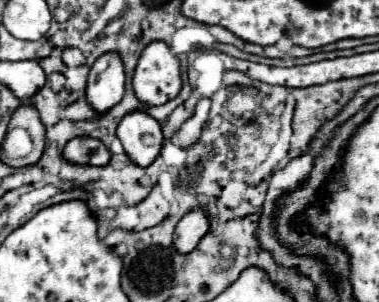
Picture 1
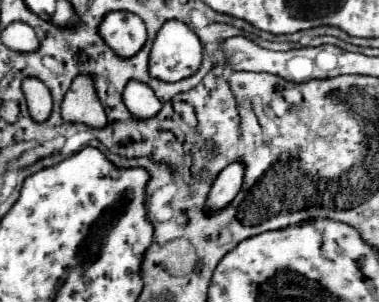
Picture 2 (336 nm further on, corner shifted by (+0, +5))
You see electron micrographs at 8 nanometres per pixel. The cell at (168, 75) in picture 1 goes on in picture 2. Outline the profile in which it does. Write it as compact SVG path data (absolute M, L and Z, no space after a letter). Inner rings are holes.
M167 21L153 43L149 73L161 81L179 81L191 77L201 65L203 45L185 23Z

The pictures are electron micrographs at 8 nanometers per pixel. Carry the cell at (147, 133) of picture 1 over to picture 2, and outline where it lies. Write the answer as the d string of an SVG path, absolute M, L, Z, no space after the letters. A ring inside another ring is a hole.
M131 79L131 83L127 83L127 87L123 91L123 101L125 101L127 109L133 113L133 117L137 117L137 119L149 119L149 117L157 115L161 109L161 101L155 97L151 87L147 87L147 83L139 83L135 79Z

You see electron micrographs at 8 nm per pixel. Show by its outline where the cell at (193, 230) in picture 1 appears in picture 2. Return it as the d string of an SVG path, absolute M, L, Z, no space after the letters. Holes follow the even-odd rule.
M233 161L217 175L217 179L211 187L211 193L207 197L209 211L223 209L225 205L229 205L233 201L233 197L239 193L241 185L243 185L243 173L245 173L243 161Z

